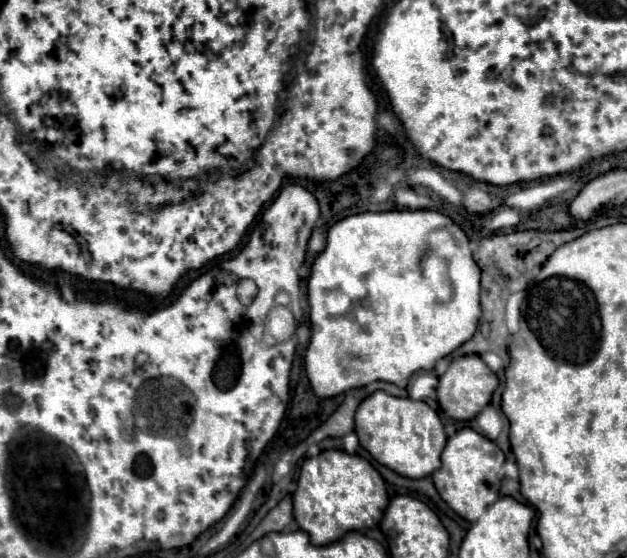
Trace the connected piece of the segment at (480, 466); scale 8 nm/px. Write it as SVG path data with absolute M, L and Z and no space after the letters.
M464 427L448 439L442 451L442 467L432 475L432 479L440 497L448 503L450 509L454 509L466 521L476 521L480 513L484 513L484 509L492 505L500 495L502 463L504 453L494 441L486 439L472 427Z

